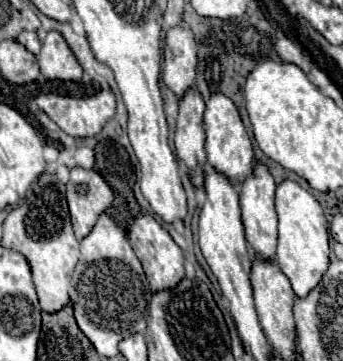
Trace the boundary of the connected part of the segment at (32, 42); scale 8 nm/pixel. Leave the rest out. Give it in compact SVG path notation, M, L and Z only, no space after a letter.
M23 31L23 33L17 37L17 41L19 41L23 47L27 47L33 55L37 55L39 49L41 49L41 43L39 43L35 31Z

